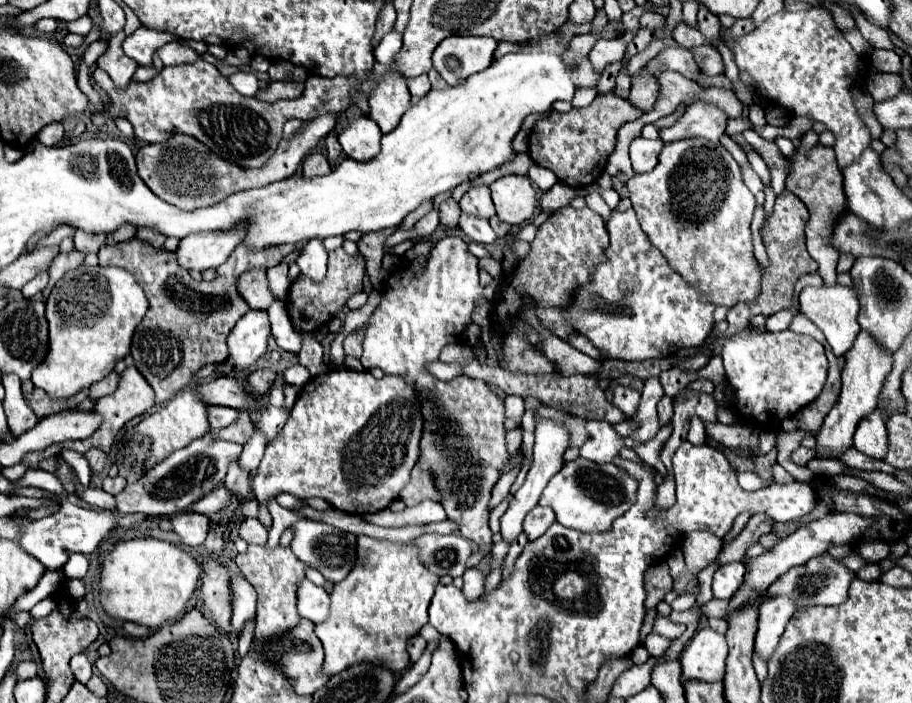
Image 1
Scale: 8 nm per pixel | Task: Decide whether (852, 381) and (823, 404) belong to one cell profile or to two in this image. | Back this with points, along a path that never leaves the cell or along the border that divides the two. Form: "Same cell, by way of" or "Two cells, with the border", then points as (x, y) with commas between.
Two cells, with the border (818, 432), (827, 414), (837, 403), (842, 388), (841, 372), (845, 365), (844, 356)

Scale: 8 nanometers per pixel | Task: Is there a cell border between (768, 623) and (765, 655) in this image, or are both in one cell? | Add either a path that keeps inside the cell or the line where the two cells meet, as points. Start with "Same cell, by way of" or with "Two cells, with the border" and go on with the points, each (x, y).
Same cell, by way of (763, 639)

